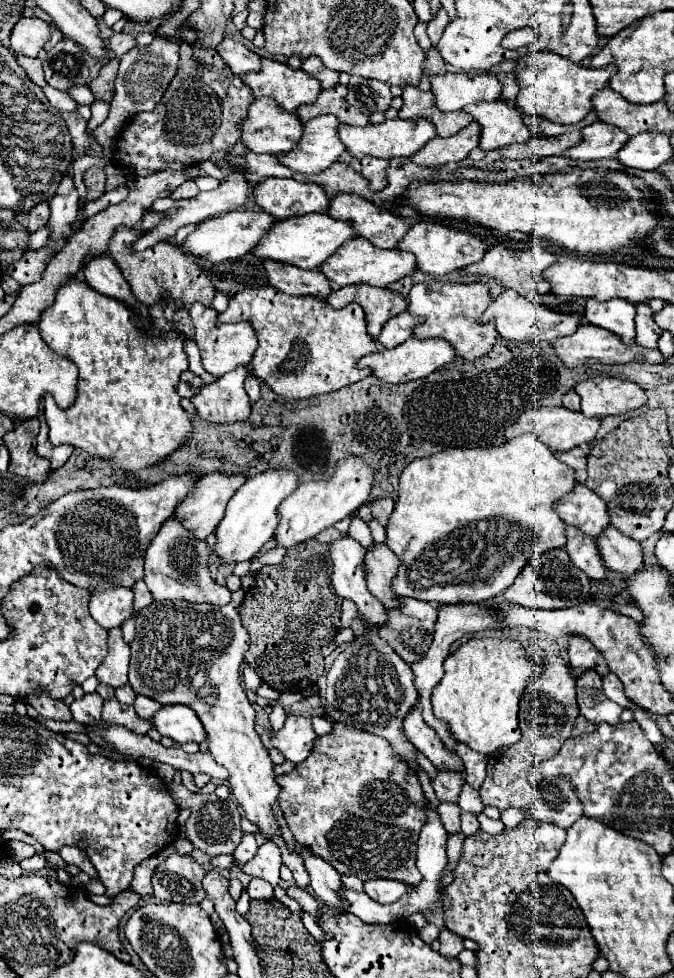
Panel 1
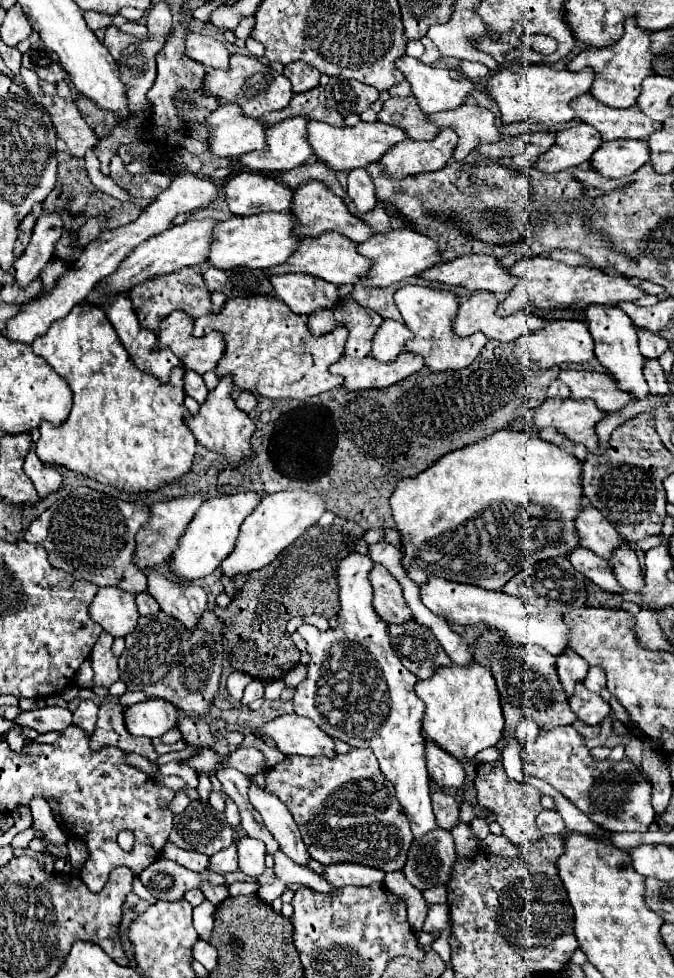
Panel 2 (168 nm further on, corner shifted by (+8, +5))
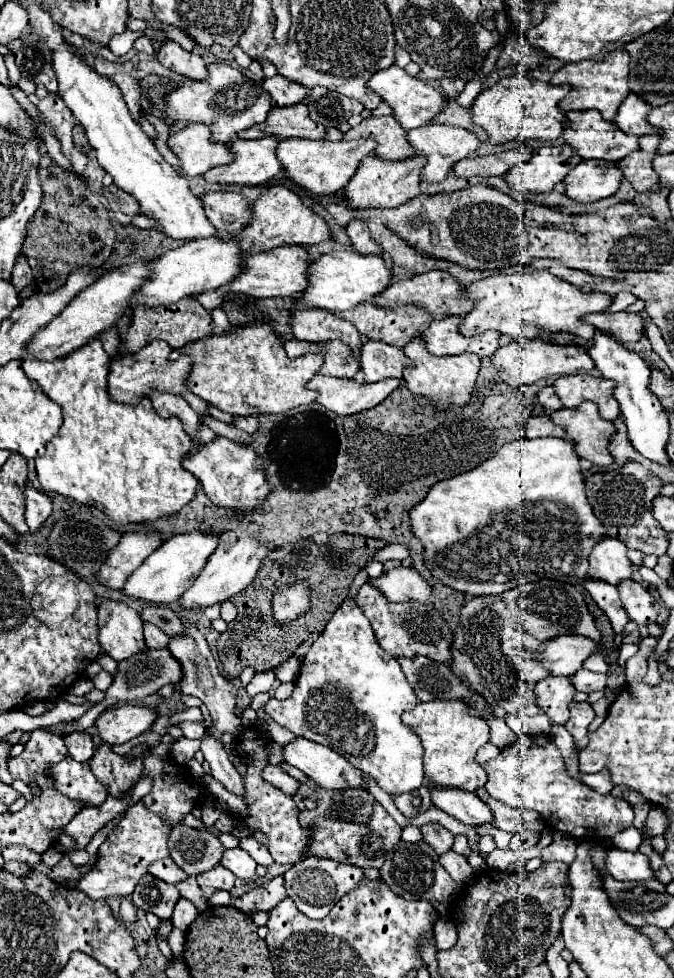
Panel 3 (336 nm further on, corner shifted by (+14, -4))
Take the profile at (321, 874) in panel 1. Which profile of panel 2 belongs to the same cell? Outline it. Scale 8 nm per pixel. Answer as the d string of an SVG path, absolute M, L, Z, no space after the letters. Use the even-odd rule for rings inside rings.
M250 783L250 803L260 811L268 831L274 835L274 839L280 843L280 851L290 857L296 865L306 867L310 861L310 855L304 847L300 829L292 817L292 813L286 809L286 805L276 797L266 793L264 789Z

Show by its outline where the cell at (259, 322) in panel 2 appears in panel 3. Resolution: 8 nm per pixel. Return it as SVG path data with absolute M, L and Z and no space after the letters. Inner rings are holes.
M256 324L238 328L234 334L212 334L206 340L186 344L186 348L174 350L170 360L180 356L192 358L192 370L186 378L186 386L210 406L232 416L260 416L282 414L296 406L314 402L314 392L306 388L306 382L322 366L322 356L304 354L290 360L284 354L286 352L282 352L282 344L272 328L268 328L268 324Z

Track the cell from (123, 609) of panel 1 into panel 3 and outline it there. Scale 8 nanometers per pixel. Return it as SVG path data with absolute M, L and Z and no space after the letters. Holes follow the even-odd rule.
M104 600L98 608L98 628L100 646L116 662L128 660L130 656L144 652L142 618L140 614L116 600Z

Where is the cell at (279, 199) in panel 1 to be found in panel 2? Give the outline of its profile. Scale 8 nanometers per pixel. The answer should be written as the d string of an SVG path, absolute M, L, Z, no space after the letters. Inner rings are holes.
M238 173L226 183L226 201L234 215L256 215L264 211L290 211L294 189L264 173Z

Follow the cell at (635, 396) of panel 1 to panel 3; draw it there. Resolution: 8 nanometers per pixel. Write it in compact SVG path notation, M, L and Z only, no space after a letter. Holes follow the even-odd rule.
M590 374L562 376L554 382L554 392L564 408L576 408L582 402L592 400L598 404L602 418L614 422L620 414L620 406L614 398L614 380L594 378Z

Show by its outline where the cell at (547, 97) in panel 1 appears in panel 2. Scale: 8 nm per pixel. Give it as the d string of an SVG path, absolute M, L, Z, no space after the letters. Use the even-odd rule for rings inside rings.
M512 63L500 71L496 71L486 87L488 87L488 97L492 97L502 113L504 123L516 123L516 121L534 121L534 123L544 123L548 127L572 121L576 113L572 111L570 101L576 95L582 95L590 91L592 81L594 81L594 71L590 67L582 71L568 71L568 69L556 69L550 65L530 65L530 63Z

